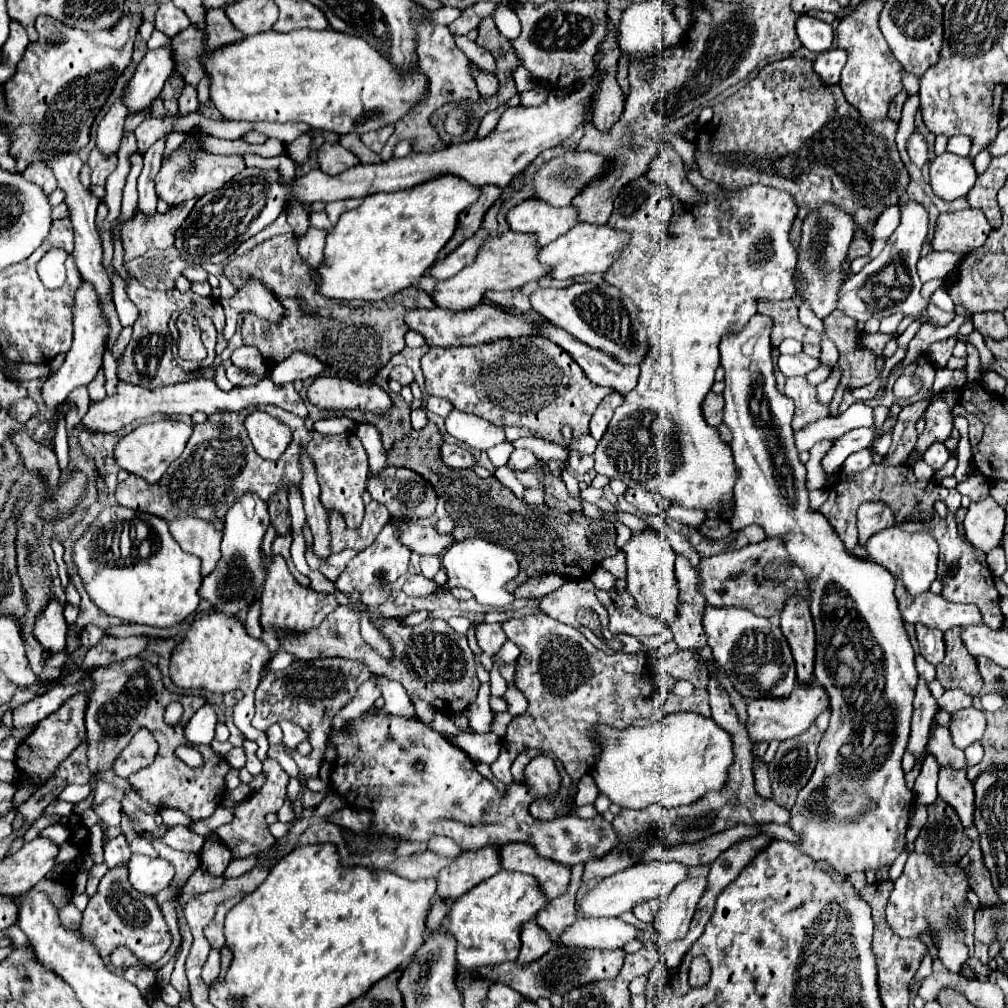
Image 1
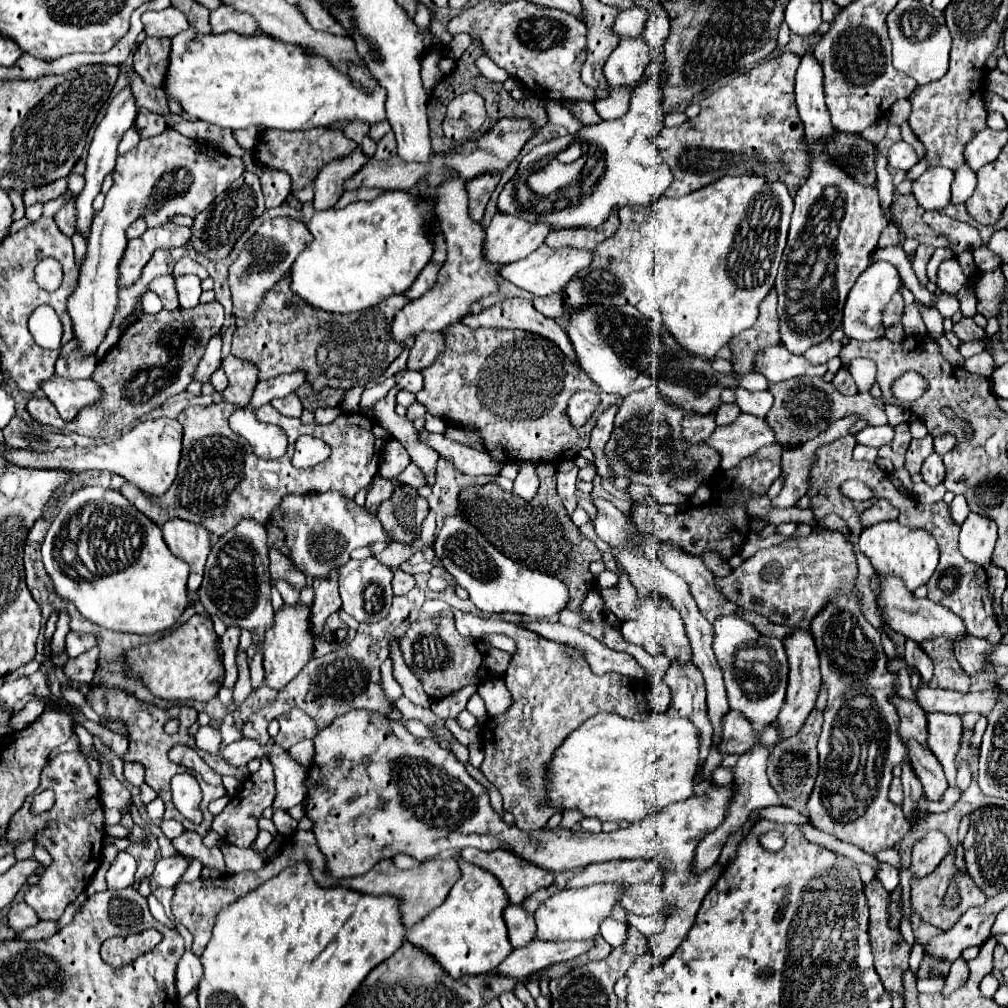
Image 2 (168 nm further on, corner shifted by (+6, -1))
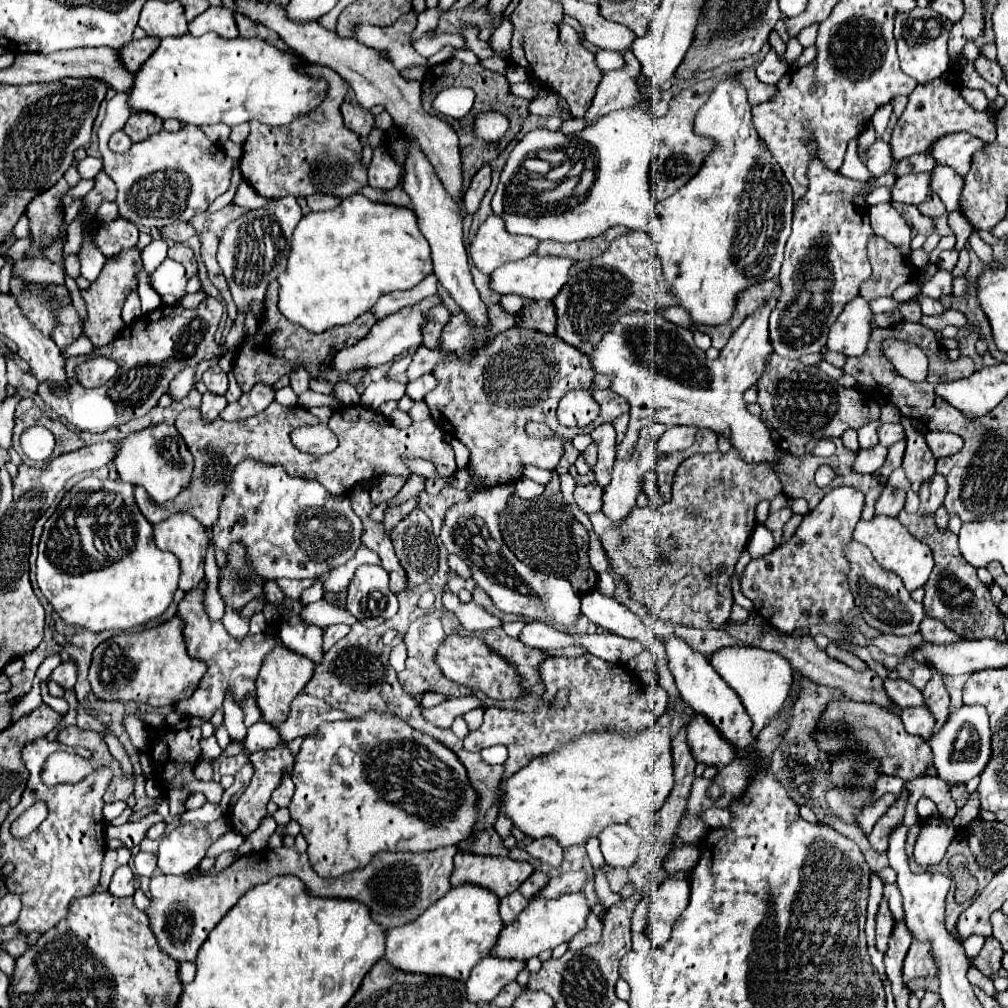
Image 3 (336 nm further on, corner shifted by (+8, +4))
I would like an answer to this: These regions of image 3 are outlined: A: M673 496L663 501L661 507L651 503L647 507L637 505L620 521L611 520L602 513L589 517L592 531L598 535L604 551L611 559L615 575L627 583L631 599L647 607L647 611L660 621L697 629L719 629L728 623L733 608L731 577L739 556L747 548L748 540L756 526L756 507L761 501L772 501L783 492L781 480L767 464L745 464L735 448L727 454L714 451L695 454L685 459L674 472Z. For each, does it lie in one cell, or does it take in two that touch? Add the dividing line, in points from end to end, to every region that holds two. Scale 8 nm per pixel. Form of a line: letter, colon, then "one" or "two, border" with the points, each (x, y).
A: one

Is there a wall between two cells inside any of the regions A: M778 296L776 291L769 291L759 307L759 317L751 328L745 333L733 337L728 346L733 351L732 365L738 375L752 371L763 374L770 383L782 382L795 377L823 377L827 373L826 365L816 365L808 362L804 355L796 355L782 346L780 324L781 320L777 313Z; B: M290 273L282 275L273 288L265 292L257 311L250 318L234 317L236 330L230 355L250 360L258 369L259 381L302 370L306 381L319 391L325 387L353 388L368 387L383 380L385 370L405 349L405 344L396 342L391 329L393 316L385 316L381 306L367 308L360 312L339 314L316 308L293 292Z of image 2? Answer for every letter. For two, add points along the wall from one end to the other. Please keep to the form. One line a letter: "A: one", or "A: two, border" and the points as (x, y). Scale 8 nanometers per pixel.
A: two, border (781, 345), (777, 344), (763, 348), (755, 356), (754, 370)
B: one

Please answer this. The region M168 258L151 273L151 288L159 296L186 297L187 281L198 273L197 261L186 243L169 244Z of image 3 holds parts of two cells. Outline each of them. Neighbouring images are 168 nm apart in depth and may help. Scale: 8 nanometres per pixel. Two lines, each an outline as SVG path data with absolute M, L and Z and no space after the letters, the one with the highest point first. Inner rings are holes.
M171 243L169 246L168 259L181 263L184 268L184 278L190 280L195 273L198 273L198 263L195 261L191 247L186 243Z
M165 259L151 273L151 288L159 296L173 295L176 300L186 297L187 279L184 278L184 268L181 263Z

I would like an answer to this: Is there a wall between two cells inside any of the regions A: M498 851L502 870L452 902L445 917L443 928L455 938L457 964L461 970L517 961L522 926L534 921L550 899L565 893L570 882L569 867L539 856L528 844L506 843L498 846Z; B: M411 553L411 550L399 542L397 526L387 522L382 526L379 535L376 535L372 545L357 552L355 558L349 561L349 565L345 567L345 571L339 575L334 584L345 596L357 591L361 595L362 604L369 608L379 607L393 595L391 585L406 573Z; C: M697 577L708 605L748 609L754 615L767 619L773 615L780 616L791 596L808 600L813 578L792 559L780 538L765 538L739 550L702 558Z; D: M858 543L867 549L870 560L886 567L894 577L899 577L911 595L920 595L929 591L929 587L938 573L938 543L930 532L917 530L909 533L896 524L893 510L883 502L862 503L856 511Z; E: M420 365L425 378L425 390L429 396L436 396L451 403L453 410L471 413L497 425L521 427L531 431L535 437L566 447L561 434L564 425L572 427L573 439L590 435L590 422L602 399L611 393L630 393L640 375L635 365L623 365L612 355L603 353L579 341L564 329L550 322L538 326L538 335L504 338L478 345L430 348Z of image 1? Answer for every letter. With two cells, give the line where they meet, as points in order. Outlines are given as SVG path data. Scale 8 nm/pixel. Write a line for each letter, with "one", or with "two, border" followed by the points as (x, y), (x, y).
A: two, border (502, 869), (529, 874), (538, 884), (544, 896), (549, 899)
B: one
C: one
D: two, border (896, 524), (878, 530), (864, 545)
E: two, border (538, 334), (546, 336), (558, 344), (595, 384), (610, 387), (614, 391)

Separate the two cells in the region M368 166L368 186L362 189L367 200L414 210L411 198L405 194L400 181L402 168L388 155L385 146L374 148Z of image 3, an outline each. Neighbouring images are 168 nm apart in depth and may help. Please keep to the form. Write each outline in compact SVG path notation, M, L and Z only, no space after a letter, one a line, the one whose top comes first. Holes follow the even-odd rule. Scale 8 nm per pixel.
M385 146L374 148L372 157L368 166L368 186L376 190L391 190L401 185L402 168L388 155Z
M397 185L391 190L376 190L370 186L365 186L362 189L362 195L367 200L374 201L375 203L383 203L398 207L407 207L414 210L411 198L405 194L402 185Z

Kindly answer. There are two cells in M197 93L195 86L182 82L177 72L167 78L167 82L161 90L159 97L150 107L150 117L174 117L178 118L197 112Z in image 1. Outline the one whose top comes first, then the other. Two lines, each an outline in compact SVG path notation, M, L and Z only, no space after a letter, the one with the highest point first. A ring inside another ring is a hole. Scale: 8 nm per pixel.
M177 72L167 78L167 82L161 90L159 97L155 98L155 102L150 107L150 117L174 117L178 110L178 100L181 96L184 83L181 76Z
M184 84L181 96L178 100L178 118L197 112L198 109L197 93L195 86Z

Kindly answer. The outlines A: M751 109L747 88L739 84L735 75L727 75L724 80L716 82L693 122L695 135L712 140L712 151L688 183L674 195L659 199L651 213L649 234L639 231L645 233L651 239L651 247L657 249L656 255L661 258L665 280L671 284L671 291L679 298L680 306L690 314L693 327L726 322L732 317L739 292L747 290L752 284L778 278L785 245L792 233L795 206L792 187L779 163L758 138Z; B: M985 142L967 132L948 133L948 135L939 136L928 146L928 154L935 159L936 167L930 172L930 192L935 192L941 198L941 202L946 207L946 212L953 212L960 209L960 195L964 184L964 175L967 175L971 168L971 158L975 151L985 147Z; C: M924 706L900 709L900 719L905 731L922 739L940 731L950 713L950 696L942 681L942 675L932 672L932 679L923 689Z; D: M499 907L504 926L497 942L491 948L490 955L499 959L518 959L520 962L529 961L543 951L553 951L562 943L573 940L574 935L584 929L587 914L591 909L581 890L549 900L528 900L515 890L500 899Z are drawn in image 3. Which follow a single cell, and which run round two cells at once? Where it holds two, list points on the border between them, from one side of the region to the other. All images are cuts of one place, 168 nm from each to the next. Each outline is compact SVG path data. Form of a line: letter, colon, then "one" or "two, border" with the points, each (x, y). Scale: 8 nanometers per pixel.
A: one
B: two, border (937, 165), (948, 166), (956, 174), (963, 177)
C: two, border (924, 706), (933, 719), (931, 727), (933, 734)
D: two, border (529, 900), (517, 916), (511, 922), (504, 925)

